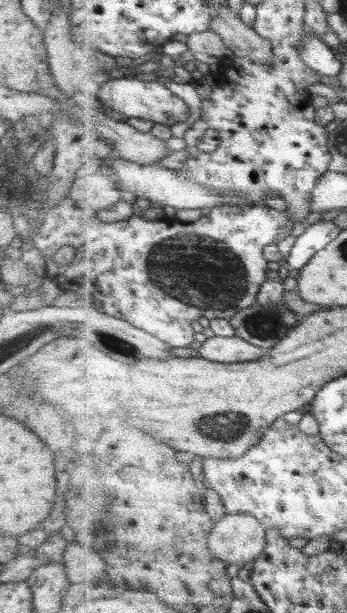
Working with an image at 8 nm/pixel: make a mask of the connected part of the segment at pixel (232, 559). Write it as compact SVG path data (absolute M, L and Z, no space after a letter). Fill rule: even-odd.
M227 514L216 523L209 538L216 557L239 566L262 557L267 544L267 527L250 514Z

